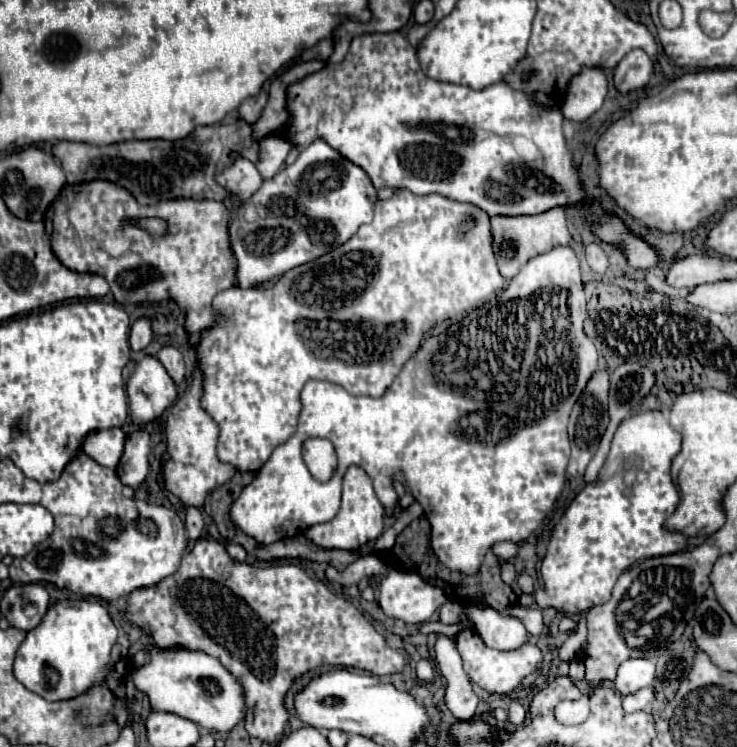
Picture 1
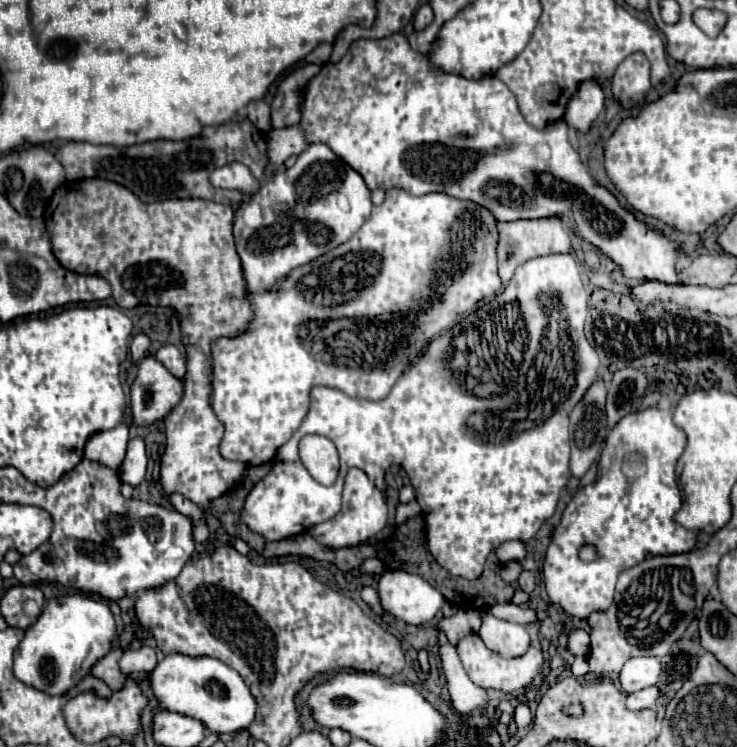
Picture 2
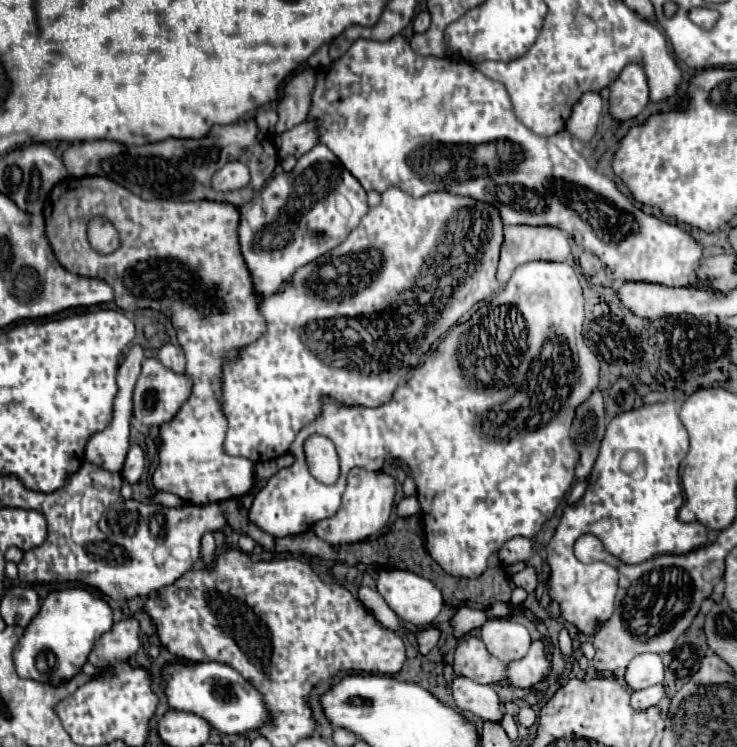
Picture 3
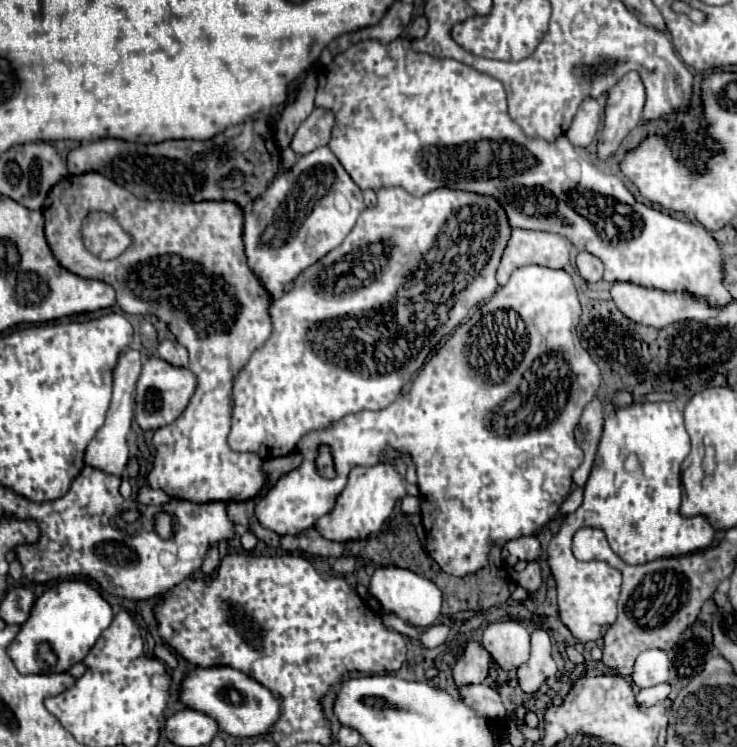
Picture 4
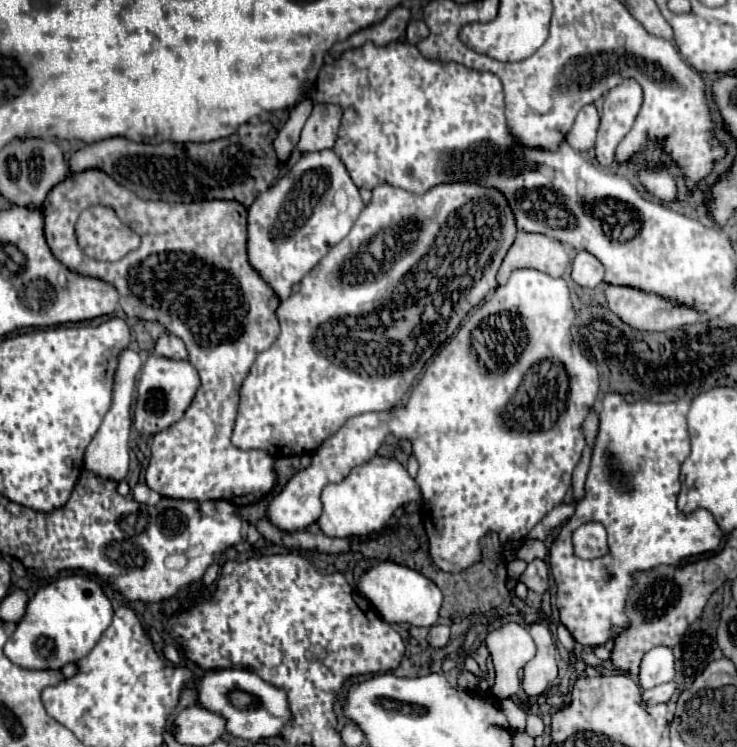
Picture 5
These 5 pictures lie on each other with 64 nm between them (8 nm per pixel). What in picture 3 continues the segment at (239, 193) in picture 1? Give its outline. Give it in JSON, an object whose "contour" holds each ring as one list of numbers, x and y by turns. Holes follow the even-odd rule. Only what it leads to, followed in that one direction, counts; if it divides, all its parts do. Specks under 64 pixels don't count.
{"contour":[[228,162,212,176,214,190,238,190,250,184,250,172,242,162]]}

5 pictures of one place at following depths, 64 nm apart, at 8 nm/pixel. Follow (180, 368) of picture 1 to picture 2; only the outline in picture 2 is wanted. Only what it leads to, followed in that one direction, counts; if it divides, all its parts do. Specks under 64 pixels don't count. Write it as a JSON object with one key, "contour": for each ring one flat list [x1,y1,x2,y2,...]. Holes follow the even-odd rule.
{"contour":[[168,344,168,346,162,346,158,352,156,352,156,358,176,376,176,378,184,378,184,374,186,374,186,358,182,356,182,352,176,348,176,346,172,346,172,344]]}

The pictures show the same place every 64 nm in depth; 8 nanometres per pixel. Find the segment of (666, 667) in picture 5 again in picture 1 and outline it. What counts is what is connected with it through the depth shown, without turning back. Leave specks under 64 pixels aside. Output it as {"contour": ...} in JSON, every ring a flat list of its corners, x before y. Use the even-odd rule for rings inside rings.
{"contour":[[632,658,618,666,618,674,614,678,614,688,628,696,640,688,652,686,652,678,656,678,656,666,646,658]]}

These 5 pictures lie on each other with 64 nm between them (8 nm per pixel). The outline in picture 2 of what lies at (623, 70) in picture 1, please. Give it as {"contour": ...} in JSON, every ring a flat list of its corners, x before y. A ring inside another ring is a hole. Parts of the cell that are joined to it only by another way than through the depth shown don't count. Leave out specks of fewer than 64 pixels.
{"contour":[[642,52,630,54,612,78,612,92,624,104,632,106,650,90,650,62]]}

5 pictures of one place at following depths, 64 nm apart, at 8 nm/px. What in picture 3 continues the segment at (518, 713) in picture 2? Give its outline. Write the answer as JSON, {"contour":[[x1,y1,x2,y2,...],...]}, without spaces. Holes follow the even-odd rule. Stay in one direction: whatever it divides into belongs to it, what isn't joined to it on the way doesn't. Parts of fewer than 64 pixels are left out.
{"contour":[[522,706,518,710,518,724,524,726,524,728,530,728,534,722,536,722,536,714,532,712,532,708,530,706]]}

